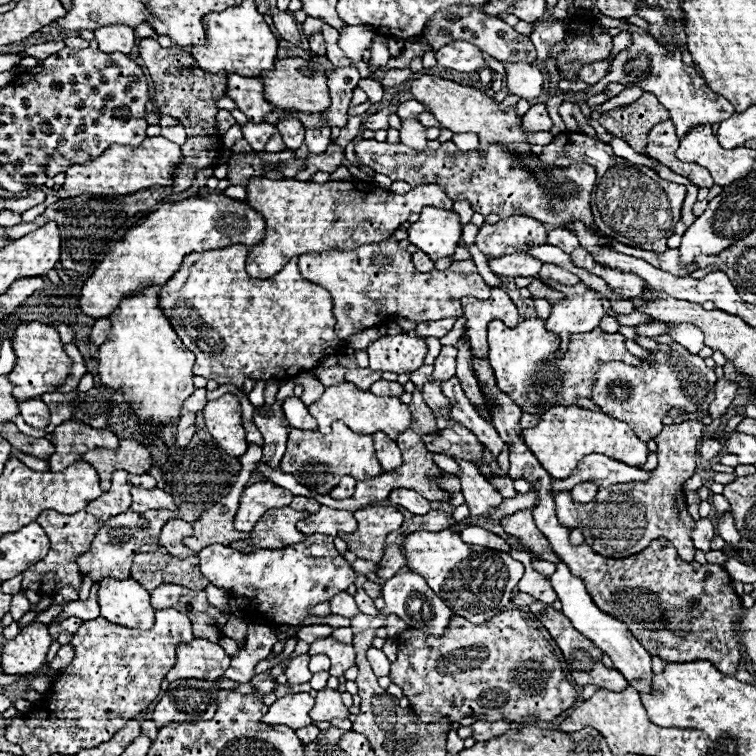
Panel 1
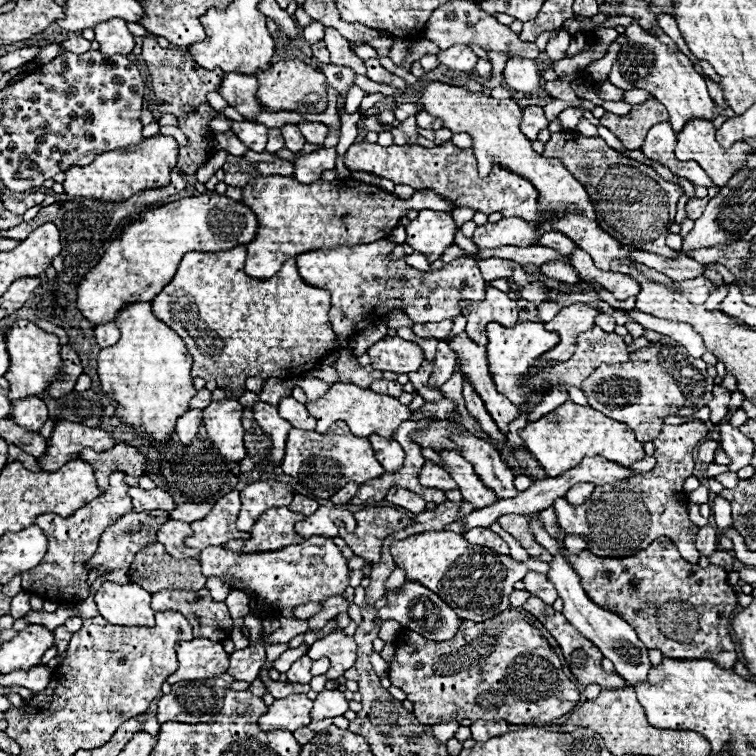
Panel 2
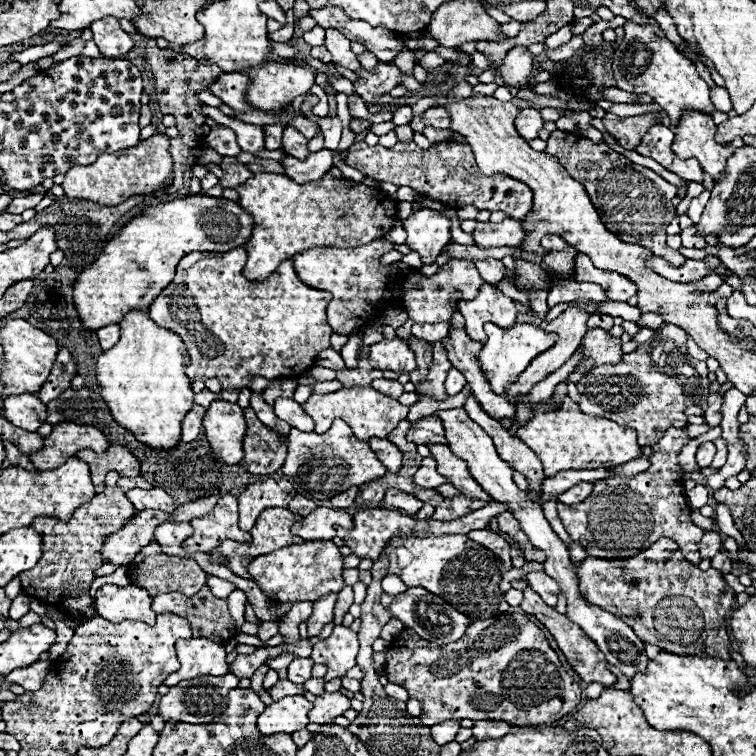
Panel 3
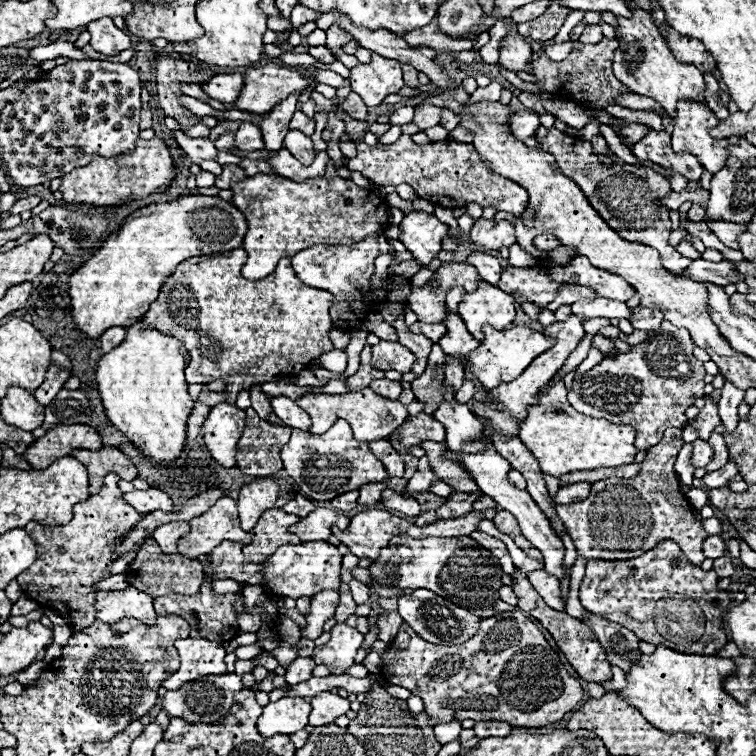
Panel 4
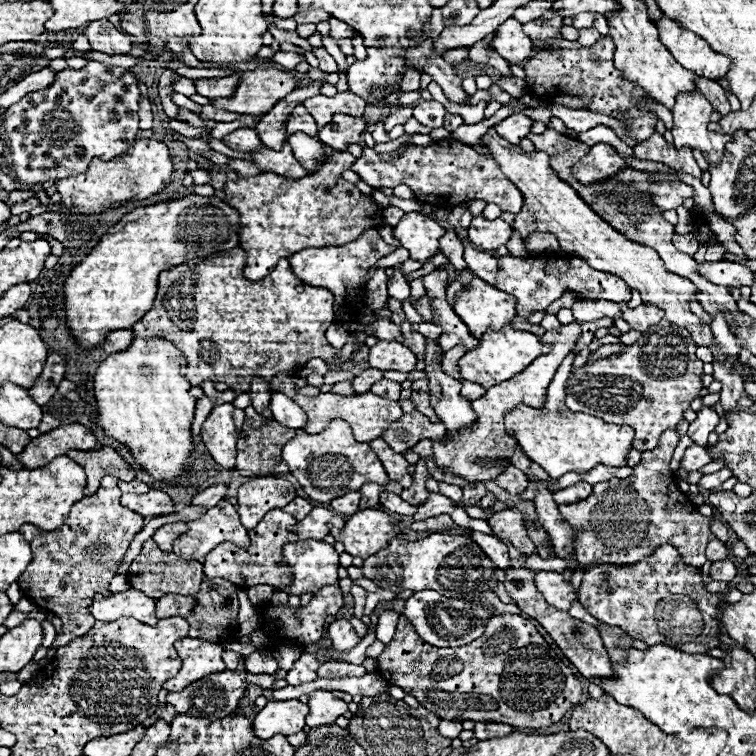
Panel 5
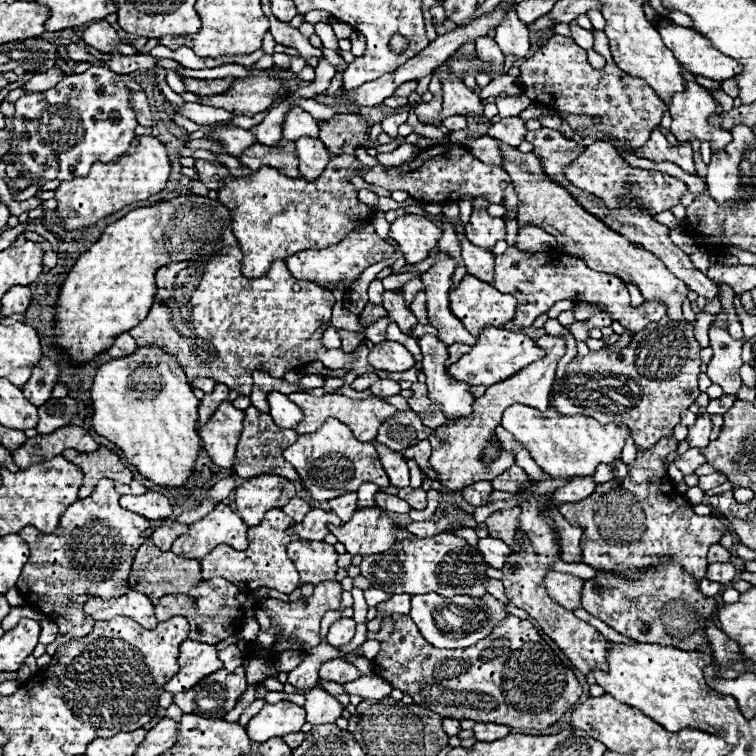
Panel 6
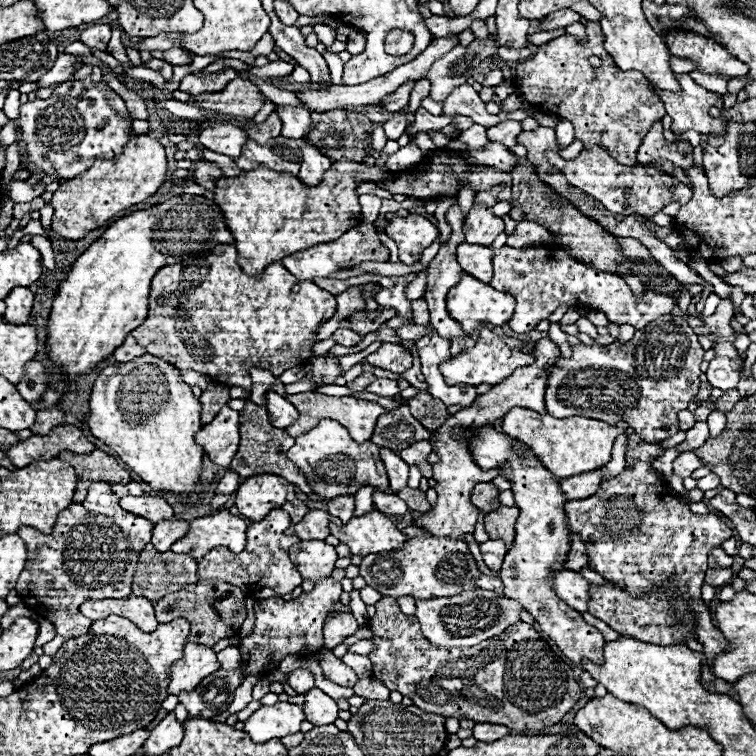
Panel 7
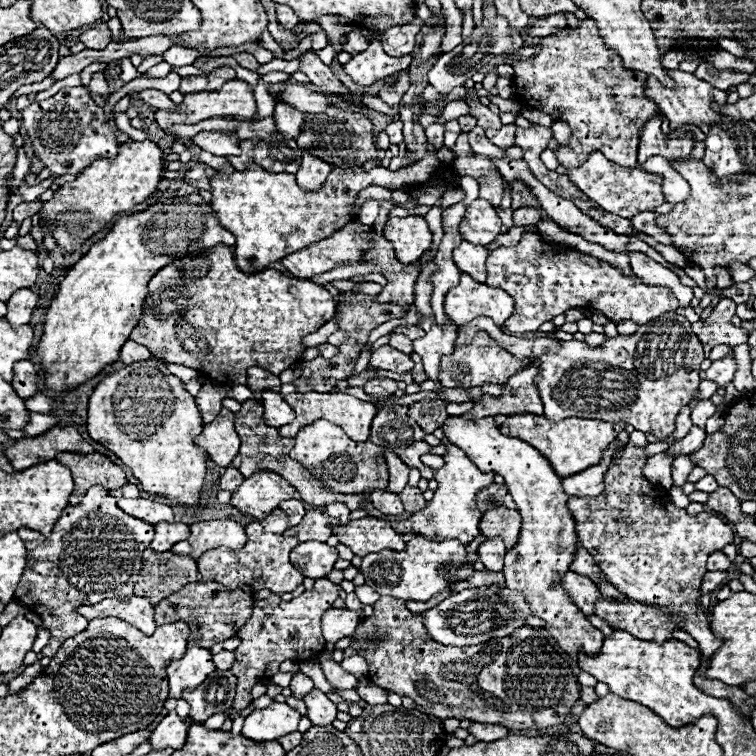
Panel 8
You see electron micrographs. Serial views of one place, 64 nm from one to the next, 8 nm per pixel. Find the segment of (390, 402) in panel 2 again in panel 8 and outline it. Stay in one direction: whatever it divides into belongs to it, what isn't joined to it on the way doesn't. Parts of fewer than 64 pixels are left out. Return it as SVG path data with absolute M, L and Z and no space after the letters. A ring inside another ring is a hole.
M294 392L294 394L288 394L284 396L284 400L294 408L296 412L296 418L292 424L286 424L282 428L278 428L282 432L282 436L296 436L298 430L302 430L304 426L310 426L314 424L316 420L330 420L332 424L338 424L342 426L342 430L354 440L354 442L366 442L368 440L368 434L370 434L370 424L374 420L374 416L378 414L380 406L374 406L370 402L364 402L364 400L358 400L354 396L348 396L348 394L320 394L320 392L306 392L306 394L300 394L300 392Z

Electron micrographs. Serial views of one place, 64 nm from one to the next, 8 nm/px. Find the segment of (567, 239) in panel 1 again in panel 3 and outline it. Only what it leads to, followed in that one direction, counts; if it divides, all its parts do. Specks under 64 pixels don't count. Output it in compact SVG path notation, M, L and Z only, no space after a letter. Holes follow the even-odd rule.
M546 234L542 238L542 248L548 252L554 252L554 250L566 250L568 244L558 234Z

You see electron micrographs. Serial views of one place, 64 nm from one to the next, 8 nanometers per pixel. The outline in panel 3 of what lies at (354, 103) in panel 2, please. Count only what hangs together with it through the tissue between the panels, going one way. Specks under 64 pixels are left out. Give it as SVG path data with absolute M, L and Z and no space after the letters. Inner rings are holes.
M326 78L336 92L344 92L346 96L356 96L356 90L354 90L354 84L346 78Z

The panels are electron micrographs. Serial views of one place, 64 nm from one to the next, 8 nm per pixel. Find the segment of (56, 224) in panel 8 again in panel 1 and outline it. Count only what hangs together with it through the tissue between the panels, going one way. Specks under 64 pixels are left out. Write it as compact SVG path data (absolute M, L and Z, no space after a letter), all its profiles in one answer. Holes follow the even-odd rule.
M152 136L146 138L144 144L140 144L138 148L110 146L90 164L70 166L66 170L66 182L62 184L62 188L66 190L68 196L80 196L86 192L102 196L118 196L146 190L152 186L172 186L178 162L180 162L180 146L162 136Z

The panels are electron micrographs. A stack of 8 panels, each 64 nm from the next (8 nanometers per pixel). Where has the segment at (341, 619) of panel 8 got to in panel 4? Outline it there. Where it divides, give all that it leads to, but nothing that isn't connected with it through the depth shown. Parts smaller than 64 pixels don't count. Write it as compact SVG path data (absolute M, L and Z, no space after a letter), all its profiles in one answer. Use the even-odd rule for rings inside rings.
M340 622L332 628L330 640L314 648L312 658L316 664L326 664L332 670L332 676L340 676L354 664L354 656L362 646L362 640L364 634Z

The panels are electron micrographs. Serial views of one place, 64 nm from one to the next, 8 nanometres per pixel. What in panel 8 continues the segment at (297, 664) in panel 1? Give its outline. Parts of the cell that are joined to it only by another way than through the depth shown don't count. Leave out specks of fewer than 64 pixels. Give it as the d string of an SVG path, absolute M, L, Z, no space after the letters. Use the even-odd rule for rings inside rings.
M296 672L296 674L292 676L290 690L292 690L292 694L294 694L294 696L302 698L302 696L306 696L306 692L310 692L310 688L314 688L312 680L310 680L308 676L304 676L302 672Z

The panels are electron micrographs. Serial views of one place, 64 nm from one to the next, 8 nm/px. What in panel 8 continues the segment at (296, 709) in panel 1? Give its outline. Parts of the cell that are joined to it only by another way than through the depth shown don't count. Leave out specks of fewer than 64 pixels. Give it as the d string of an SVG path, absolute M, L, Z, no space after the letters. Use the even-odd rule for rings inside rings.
M274 702L268 708L254 710L242 728L242 734L254 742L270 742L278 740L286 734L292 734L298 730L300 712L290 708L284 702Z

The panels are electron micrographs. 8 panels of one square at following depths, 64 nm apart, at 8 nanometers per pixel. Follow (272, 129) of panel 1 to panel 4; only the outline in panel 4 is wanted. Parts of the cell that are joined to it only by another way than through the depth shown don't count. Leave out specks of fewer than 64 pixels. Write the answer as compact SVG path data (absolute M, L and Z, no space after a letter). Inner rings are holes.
M184 96L182 102L186 104L186 108L192 108L192 112L198 114L198 116L216 116L216 110L212 106L208 106L204 102L198 102L198 100L190 98L190 96ZM242 122L240 128L236 130L236 140L234 146L244 150L244 152L254 152L254 150L262 150L264 142L262 142L262 132L256 124L248 124Z

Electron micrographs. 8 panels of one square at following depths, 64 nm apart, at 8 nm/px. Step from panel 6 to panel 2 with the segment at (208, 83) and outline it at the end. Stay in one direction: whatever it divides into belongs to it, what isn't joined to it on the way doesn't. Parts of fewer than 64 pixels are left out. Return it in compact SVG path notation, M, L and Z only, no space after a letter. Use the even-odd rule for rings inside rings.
M225 73L224 82L218 88L218 94L222 94L228 100L228 104L234 106L246 120L254 120L260 112L268 110L256 98L258 80L253 75Z

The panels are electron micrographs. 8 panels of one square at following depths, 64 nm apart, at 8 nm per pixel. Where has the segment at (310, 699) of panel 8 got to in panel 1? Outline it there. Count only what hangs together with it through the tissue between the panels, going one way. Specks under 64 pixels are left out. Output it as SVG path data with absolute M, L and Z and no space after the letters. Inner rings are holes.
M322 688L318 690L316 696L316 706L310 712L310 718L314 722L330 722L334 718L346 720L348 718L348 708L342 704L340 692L338 690L330 690L330 688Z

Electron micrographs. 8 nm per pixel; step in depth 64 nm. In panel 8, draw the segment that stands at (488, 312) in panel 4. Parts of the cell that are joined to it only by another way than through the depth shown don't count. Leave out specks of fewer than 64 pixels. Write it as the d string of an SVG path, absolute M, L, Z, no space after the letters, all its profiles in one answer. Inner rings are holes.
M462 274L460 284L448 290L444 310L456 326L468 326L478 316L488 316L502 326L514 312L514 300L504 290Z

